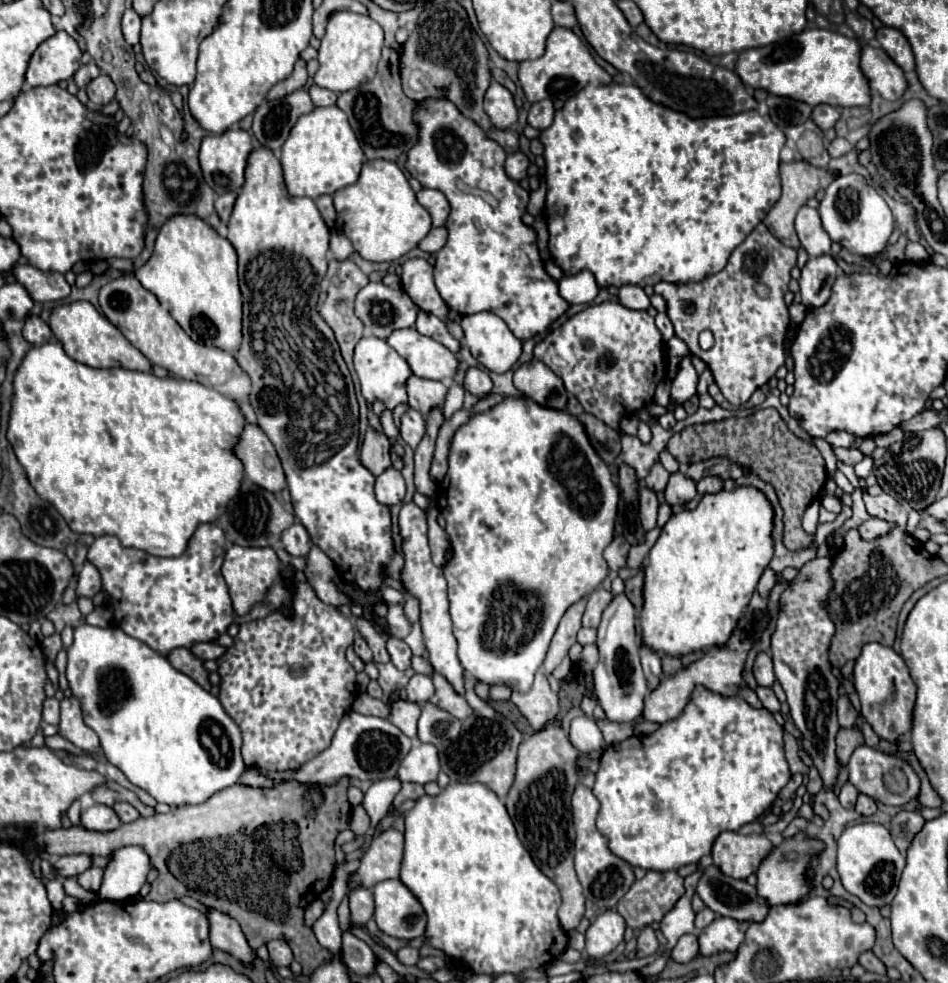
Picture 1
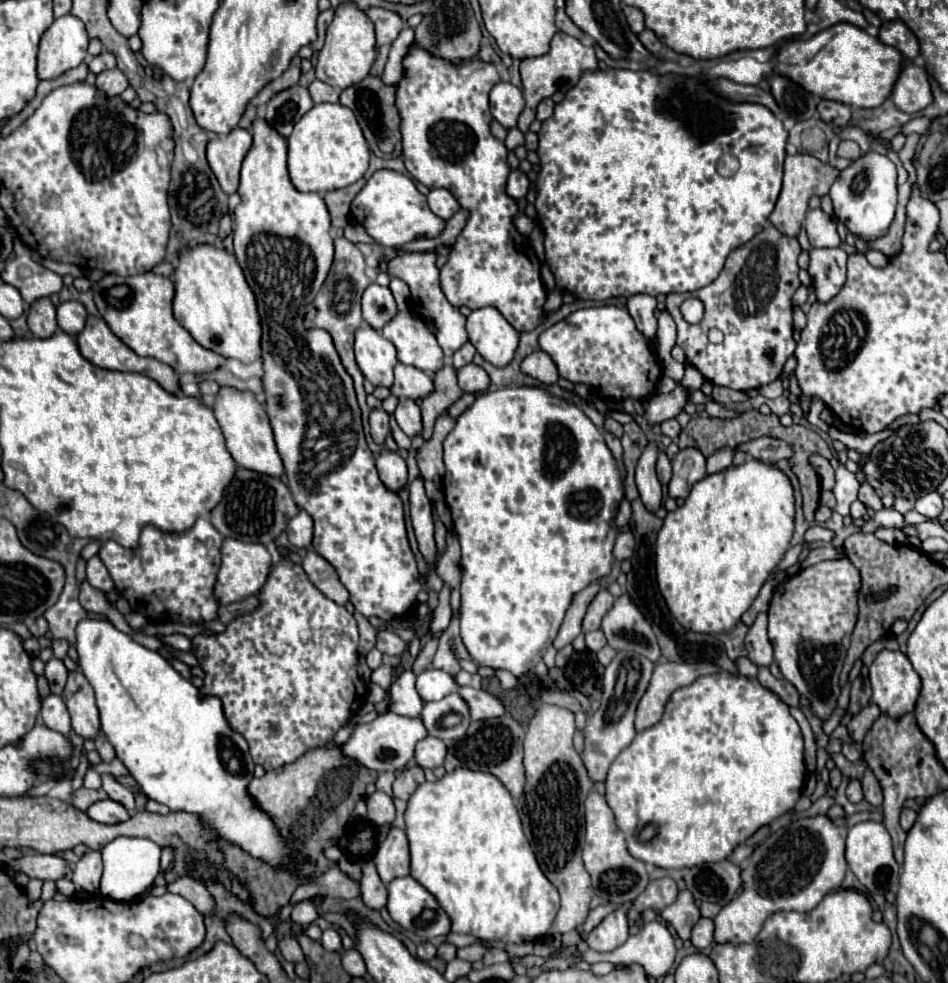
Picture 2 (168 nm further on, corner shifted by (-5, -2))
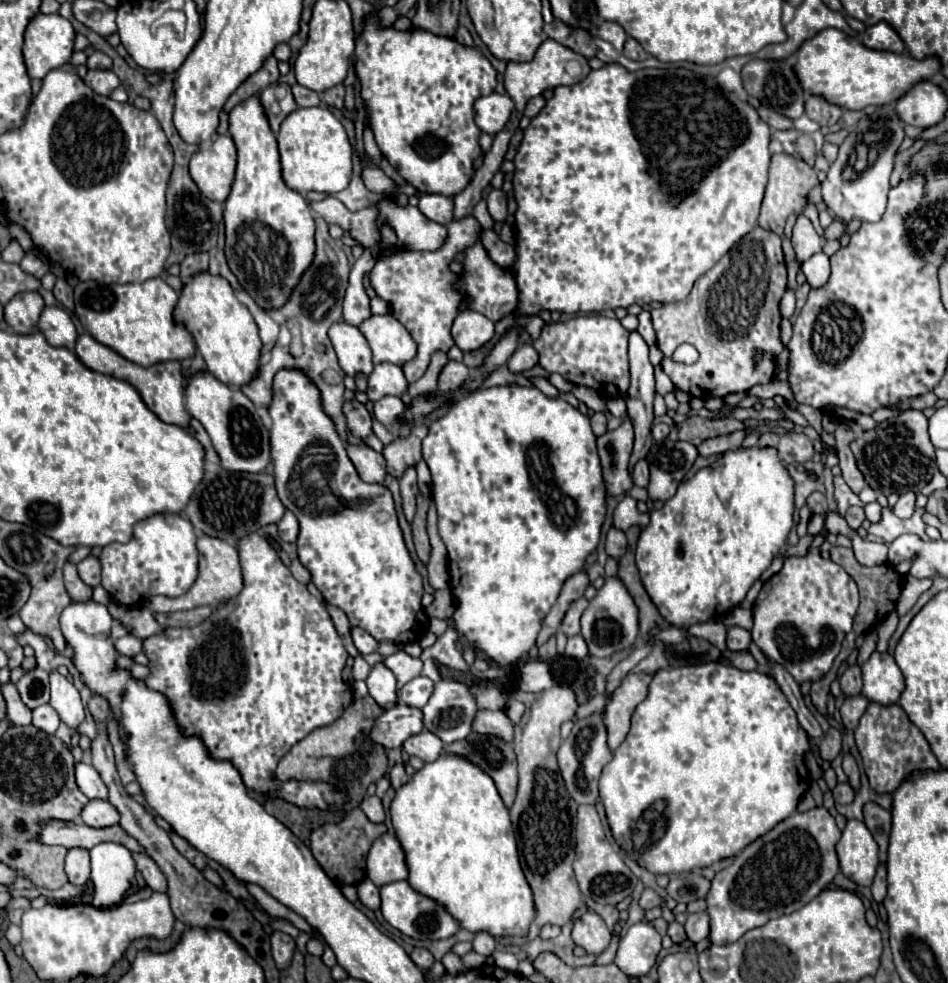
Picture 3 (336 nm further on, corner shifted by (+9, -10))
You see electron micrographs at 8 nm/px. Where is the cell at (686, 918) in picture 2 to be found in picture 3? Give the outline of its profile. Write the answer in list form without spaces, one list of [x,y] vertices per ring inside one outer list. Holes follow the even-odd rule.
[[[672,920],[672,922],[668,924],[668,936],[672,938],[672,942],[674,942],[674,944],[678,944],[678,942],[686,940],[686,934],[684,934],[684,926],[682,926],[680,922]]]

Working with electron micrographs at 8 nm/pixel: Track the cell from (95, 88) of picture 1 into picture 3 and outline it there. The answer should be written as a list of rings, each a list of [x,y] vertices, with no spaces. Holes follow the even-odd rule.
[[[88,70],[84,82],[100,96],[110,96],[112,90],[120,86],[120,80],[112,70]]]

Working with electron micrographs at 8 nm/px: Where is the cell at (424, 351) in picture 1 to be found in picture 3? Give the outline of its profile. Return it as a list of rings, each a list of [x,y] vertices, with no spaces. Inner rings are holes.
[[[392,314],[370,316],[358,328],[372,348],[374,364],[392,362],[404,366],[416,356],[416,342]]]

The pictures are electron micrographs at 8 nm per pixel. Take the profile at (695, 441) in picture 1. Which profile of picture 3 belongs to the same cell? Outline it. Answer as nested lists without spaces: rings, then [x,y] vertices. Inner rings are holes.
[[[690,416],[682,424],[678,424],[678,440],[686,440],[694,446],[700,446],[708,438],[732,434],[736,430],[744,430],[744,422],[732,420],[732,418],[708,420],[708,418],[700,418],[700,416]]]

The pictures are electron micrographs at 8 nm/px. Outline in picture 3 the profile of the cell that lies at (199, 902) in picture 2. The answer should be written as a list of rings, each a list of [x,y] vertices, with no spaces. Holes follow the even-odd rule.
[[[134,854],[134,860],[136,860],[136,866],[142,872],[146,884],[154,892],[166,892],[168,890],[168,880],[166,880],[164,872],[160,872],[158,864],[152,858],[148,858],[146,854]]]

